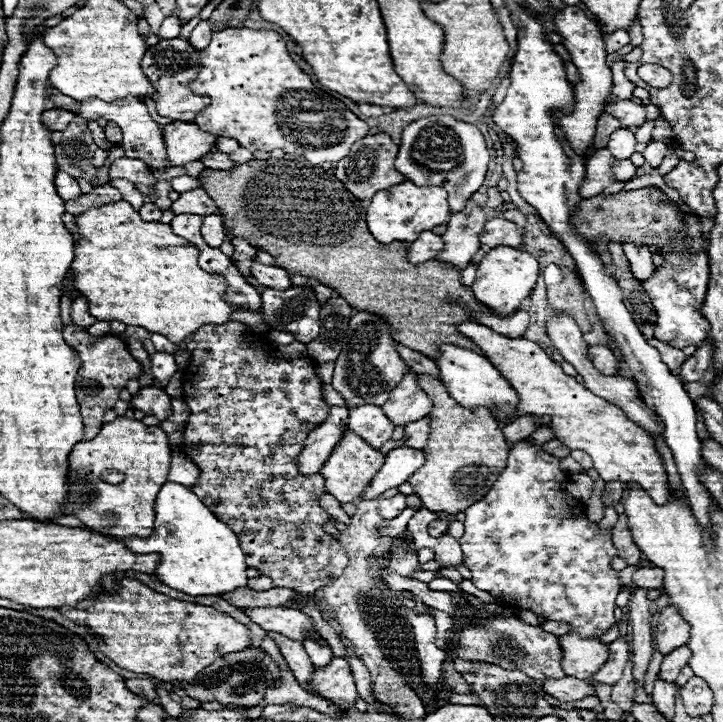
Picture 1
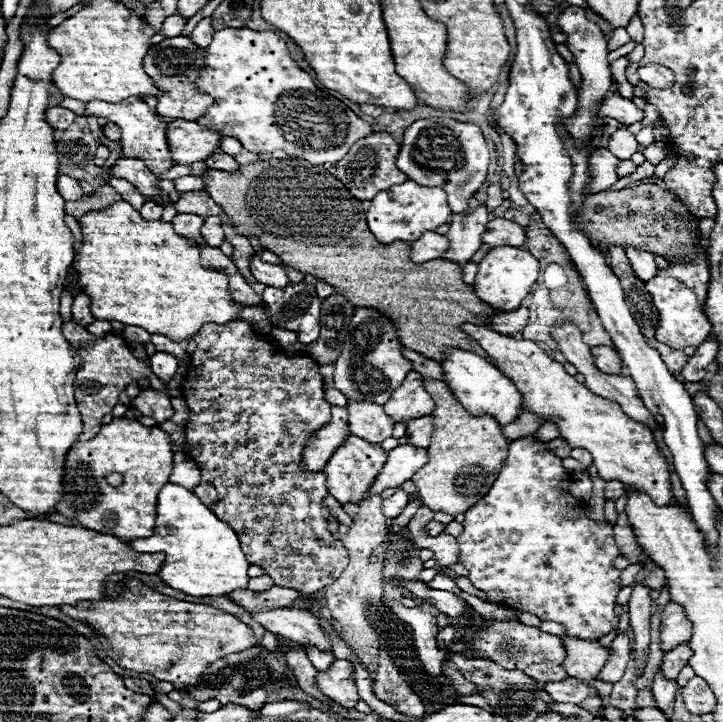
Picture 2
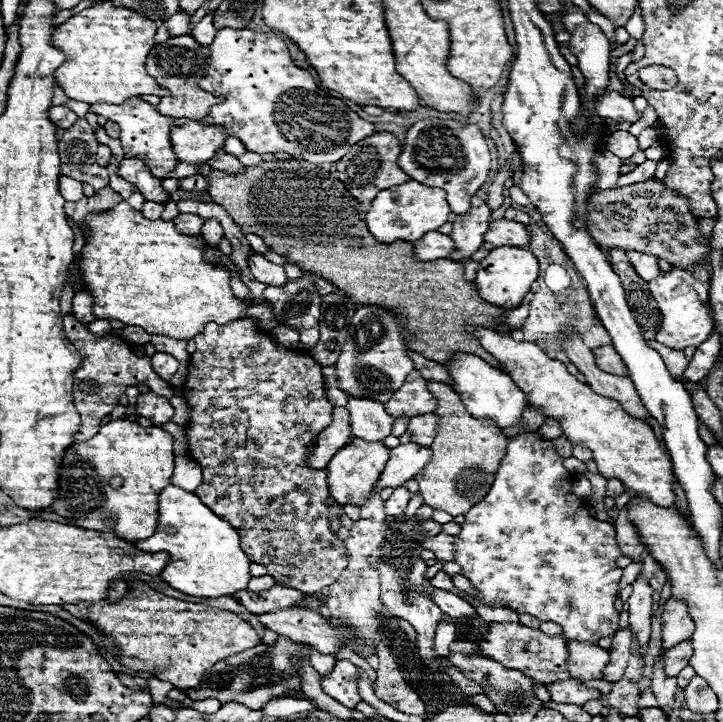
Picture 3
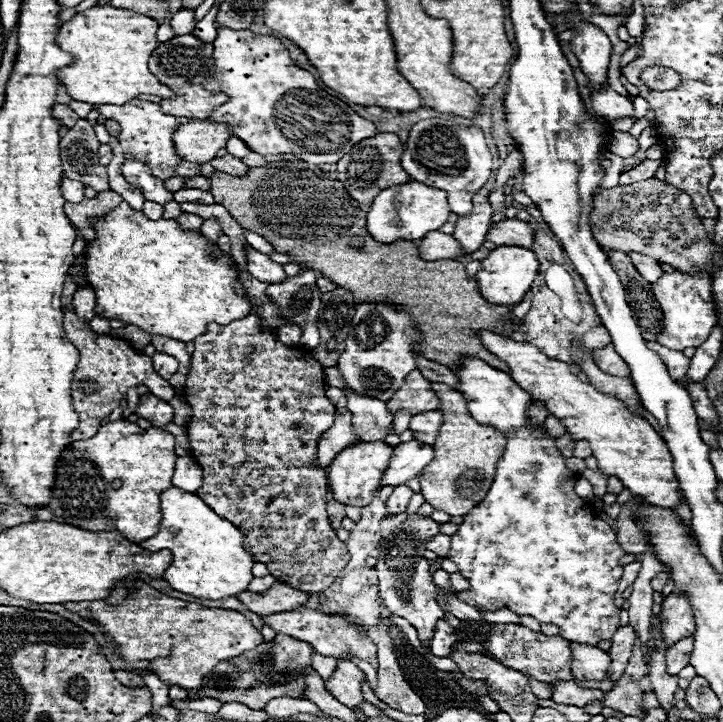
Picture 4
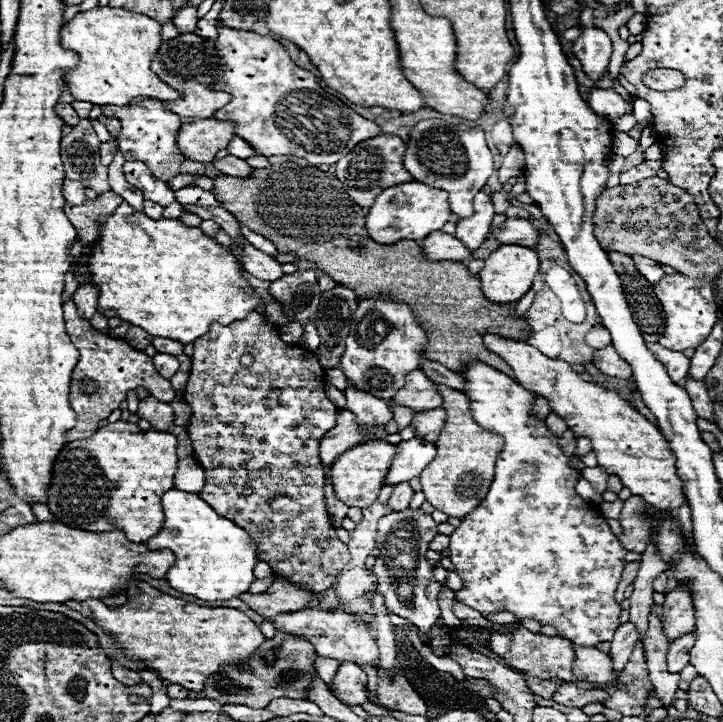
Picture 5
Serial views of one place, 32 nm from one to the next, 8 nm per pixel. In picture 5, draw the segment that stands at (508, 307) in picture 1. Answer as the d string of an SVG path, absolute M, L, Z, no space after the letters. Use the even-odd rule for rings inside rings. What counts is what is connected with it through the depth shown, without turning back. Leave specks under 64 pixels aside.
M502 244L498 250L494 250L488 258L484 268L478 272L478 278L482 282L484 296L492 302L516 302L520 300L532 286L534 276L540 270L540 260L538 252L528 248L528 246L518 246L518 244Z

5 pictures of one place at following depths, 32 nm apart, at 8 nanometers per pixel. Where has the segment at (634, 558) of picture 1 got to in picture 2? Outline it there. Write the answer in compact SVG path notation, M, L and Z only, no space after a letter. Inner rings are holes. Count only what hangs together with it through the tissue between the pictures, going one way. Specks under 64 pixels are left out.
M620 512L618 514L618 522L614 524L614 540L620 548L620 554L626 556L630 560L630 564L636 564L640 562L644 550L640 548L636 536L634 536L634 530L632 526L628 524L628 518L626 518L626 512Z

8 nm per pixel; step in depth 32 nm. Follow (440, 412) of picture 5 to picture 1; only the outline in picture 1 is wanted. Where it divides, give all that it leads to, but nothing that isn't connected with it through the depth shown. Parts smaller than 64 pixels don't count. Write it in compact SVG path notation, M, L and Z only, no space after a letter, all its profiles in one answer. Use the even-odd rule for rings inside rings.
M428 416L424 420L414 420L412 424L406 424L406 430L404 430L406 446L422 450L422 448L426 448L428 436L430 436L430 418Z

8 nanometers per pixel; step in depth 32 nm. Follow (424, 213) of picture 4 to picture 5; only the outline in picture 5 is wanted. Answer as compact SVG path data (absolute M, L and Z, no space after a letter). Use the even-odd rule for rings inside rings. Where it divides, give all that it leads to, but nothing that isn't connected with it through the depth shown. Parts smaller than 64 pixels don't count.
M406 182L386 188L368 212L366 230L368 236L378 244L396 244L398 240L424 240L428 234L442 230L450 218L448 192L428 188L420 182Z

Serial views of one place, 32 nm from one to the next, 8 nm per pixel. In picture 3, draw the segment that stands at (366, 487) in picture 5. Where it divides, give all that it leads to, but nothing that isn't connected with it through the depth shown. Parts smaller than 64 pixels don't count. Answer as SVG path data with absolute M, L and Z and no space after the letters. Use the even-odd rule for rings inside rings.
M354 438L348 446L336 452L334 460L330 460L330 464L326 466L330 496L338 504L354 504L354 506L366 504L368 498L374 494L376 480L380 478L380 472L384 472L384 464L388 462L388 456L390 456L390 448L386 448L382 442L364 442L360 438Z

